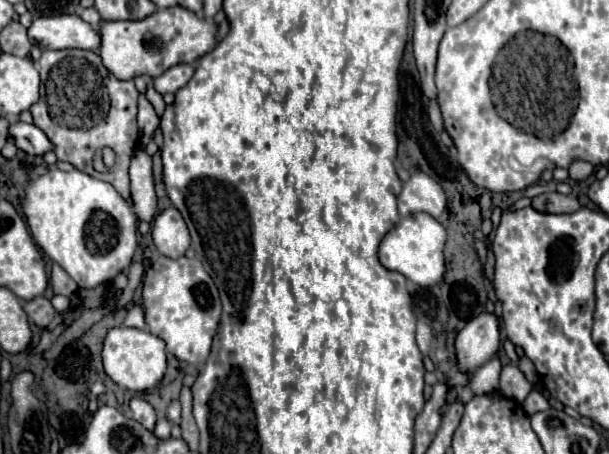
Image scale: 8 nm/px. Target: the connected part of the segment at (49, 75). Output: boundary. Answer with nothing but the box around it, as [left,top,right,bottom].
[31,49,139,201]

